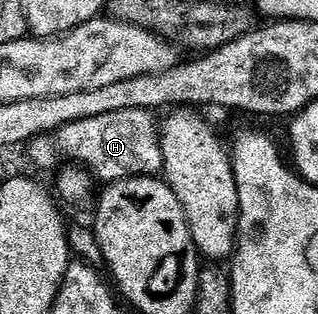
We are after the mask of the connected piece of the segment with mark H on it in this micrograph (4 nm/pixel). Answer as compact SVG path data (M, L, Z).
M132 109L131 111L111 111L111 115L95 115L95 119L79 119L79 123L64 125L52 136L36 137L27 146L29 157L41 169L58 168L57 153L66 157L66 162L76 163L93 174L98 182L122 181L128 177L157 177L164 170L163 151L159 121L150 110Z

